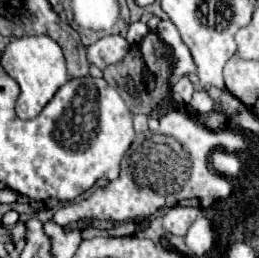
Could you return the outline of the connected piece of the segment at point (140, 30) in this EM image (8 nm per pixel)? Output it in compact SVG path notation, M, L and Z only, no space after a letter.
M134 22L134 24L128 26L126 40L128 40L132 46L136 46L136 44L146 36L146 34L148 34L148 26L146 26L144 22Z

